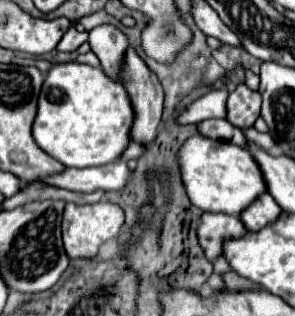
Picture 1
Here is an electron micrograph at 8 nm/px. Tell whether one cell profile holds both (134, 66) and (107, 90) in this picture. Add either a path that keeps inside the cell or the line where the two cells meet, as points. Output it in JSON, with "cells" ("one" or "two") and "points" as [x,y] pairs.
{"cells":"two","points":[[122,83],[129,95],[131,108],[134,110],[134,122],[131,124],[130,141]]}

